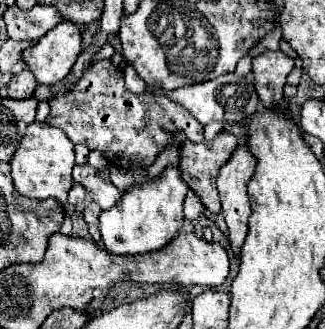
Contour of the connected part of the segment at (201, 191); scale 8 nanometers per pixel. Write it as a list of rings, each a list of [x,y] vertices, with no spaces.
[[[221,131],[213,141],[183,141],[179,169],[183,181],[199,195],[203,205],[211,213],[221,211],[215,179],[219,169],[227,163],[237,147],[237,137],[233,133]]]

